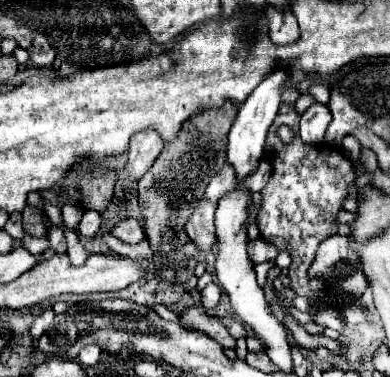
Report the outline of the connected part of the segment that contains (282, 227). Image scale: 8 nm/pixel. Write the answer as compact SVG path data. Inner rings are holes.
M283 104L267 136L267 144L271 144L273 150L273 156L269 158L273 174L261 190L263 204L259 208L257 222L261 238L275 244L279 250L287 248L291 252L293 264L287 272L291 278L291 290L295 290L297 296L305 296L311 304L315 304L315 298L323 296L325 288L323 284L319 284L319 280L313 282L307 278L307 268L313 262L317 246L337 232L337 212L341 210L341 204L347 196L347 184L355 180L355 172L349 158L343 156L341 148L329 148L327 144L303 144L303 140L299 140L297 136L297 124L299 116L293 106ZM281 126L289 126L295 134L289 144L285 144L277 134Z

